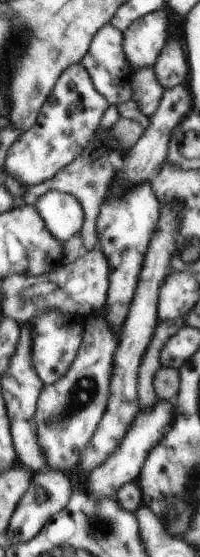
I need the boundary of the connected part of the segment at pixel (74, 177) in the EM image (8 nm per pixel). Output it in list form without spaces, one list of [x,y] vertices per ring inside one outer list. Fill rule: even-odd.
[[[90,142],[79,156],[76,156],[67,166],[58,170],[49,180],[29,186],[23,198],[23,204],[34,205],[46,192],[61,191],[72,194],[81,203],[84,212],[84,223],[82,226],[83,252],[94,248],[100,248],[100,238],[97,234],[96,222],[100,213],[100,204],[108,194],[109,185],[112,183],[116,171],[121,166],[121,154],[112,150],[109,151],[103,144]]]

